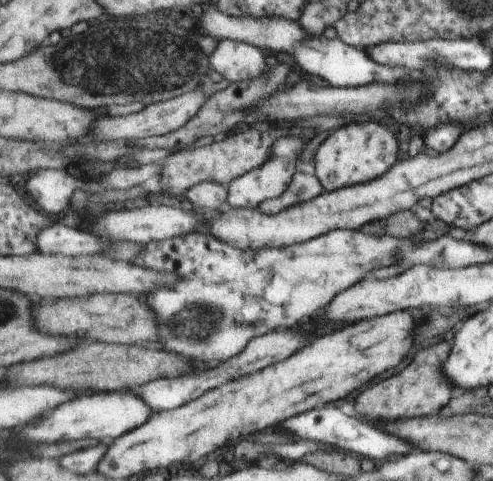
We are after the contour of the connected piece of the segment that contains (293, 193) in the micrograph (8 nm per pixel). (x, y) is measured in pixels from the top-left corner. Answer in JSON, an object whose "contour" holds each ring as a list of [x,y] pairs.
{"contour":[[[298,172],[291,187],[282,197],[266,200],[260,208],[264,213],[278,215],[285,209],[317,198],[325,191],[324,184],[317,174],[311,175]]]}

